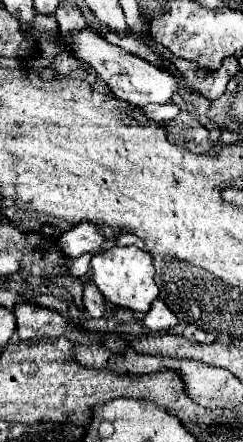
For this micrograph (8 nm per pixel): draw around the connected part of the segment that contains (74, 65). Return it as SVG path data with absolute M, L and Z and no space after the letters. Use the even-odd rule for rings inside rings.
M60 53L60 55L54 59L54 63L52 63L52 69L56 69L60 77L66 77L66 75L70 75L72 71L82 69L82 67L84 67L84 65L82 65L78 59L74 59L72 55L68 55L68 53Z

